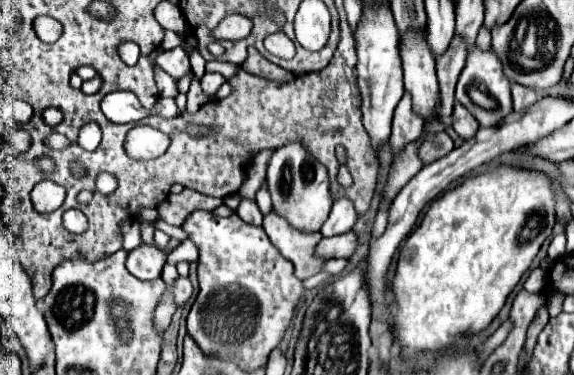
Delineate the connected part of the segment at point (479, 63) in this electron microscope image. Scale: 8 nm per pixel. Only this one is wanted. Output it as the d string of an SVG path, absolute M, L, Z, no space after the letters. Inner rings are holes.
M474 47L468 53L468 63L460 75L460 83L456 85L456 99L474 115L480 127L494 127L506 115L512 113L512 97L510 97L510 83L504 79L500 61L492 51L480 51Z

